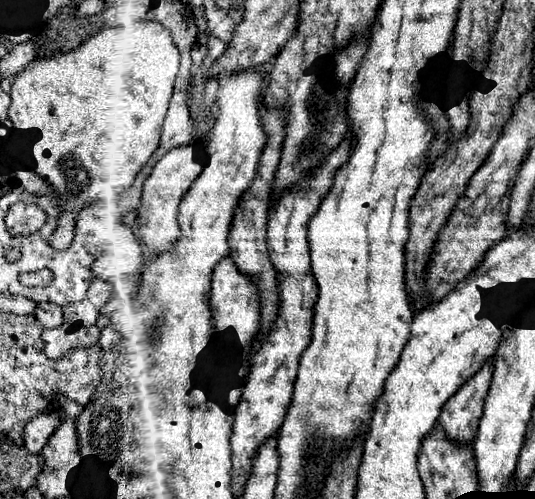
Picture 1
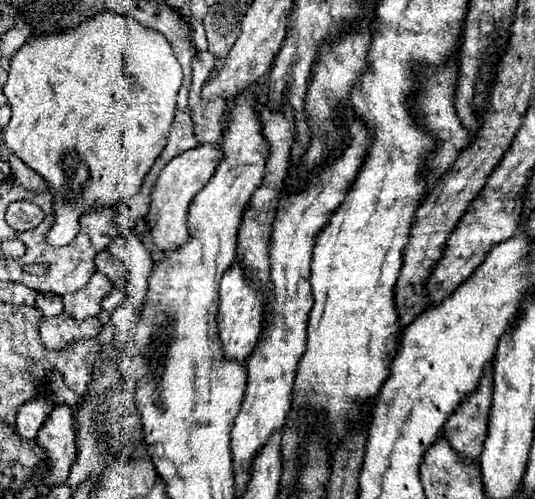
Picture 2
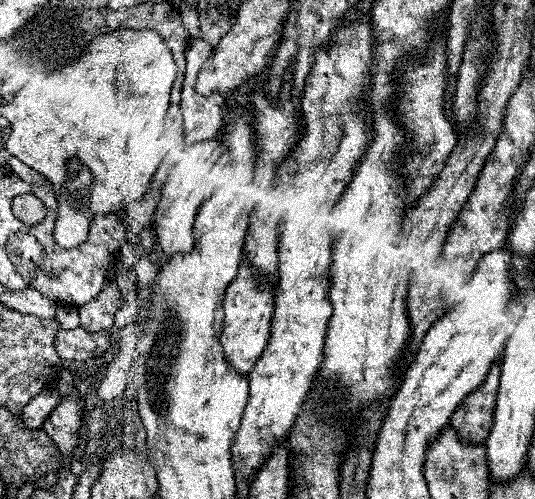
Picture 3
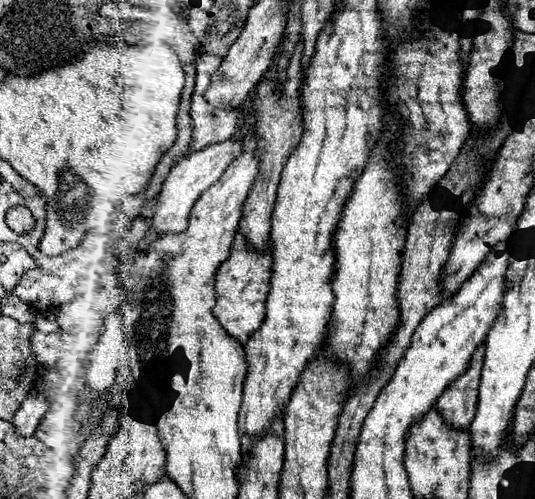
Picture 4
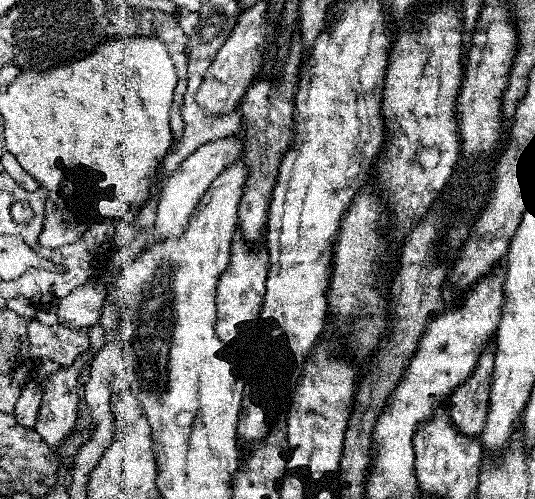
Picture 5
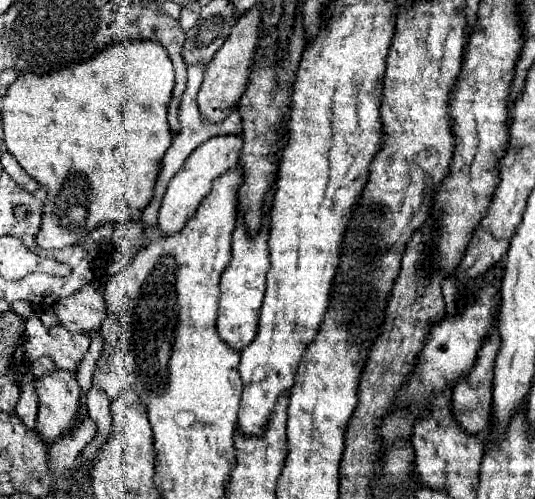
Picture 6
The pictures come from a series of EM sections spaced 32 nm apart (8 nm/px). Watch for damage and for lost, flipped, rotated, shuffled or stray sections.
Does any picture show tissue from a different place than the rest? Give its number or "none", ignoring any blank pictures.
none

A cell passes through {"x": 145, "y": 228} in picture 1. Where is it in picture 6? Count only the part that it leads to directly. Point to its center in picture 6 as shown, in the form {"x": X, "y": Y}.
{"x": 207, "y": 162}

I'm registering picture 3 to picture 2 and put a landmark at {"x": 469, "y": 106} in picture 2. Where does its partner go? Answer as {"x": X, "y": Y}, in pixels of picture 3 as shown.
{"x": 453, "y": 107}

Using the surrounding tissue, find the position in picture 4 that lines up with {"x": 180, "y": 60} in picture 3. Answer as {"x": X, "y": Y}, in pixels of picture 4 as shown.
{"x": 189, "y": 68}

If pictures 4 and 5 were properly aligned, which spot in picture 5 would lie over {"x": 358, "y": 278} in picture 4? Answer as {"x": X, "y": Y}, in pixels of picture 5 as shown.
{"x": 351, "y": 284}

